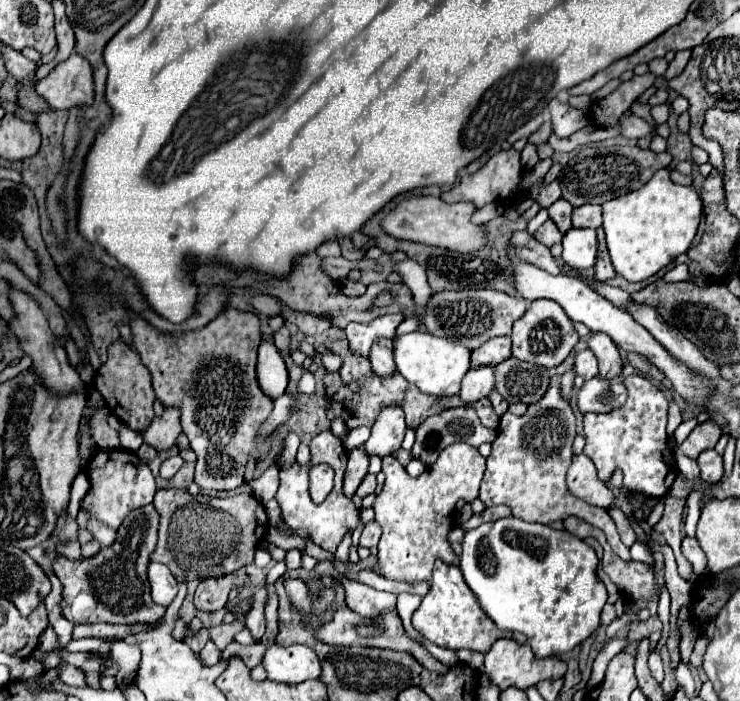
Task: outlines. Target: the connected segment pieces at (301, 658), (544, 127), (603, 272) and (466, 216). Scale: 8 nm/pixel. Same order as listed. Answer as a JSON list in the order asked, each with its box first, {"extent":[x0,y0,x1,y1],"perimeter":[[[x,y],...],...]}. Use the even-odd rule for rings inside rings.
[{"extent":[263,644,321,684],"perimeter":[[[293,644],[289,648],[269,646],[263,656],[263,668],[267,670],[267,678],[283,684],[299,684],[305,680],[319,678],[321,664],[317,654],[309,646]]]},{"extent":[529,120,553,144],"perimeter":[[[545,120],[543,124],[541,124],[541,128],[539,130],[535,130],[531,136],[529,136],[529,142],[533,142],[533,144],[543,144],[543,142],[547,142],[547,138],[549,138],[549,134],[551,134],[553,130],[551,130],[551,122],[549,120]]]},{"extent":[595,228,617,282],"perimeter":[[[601,228],[597,230],[597,240],[599,240],[599,252],[597,252],[597,264],[595,264],[595,278],[605,282],[609,278],[615,278],[617,274],[615,274],[615,268],[611,264],[611,258],[609,258],[609,252],[605,246],[605,234]]]},{"extent":[381,196,487,250],"perimeter":[[[413,196],[403,202],[399,202],[383,220],[381,228],[395,238],[421,242],[427,246],[441,246],[447,250],[479,250],[483,242],[487,242],[483,234],[483,226],[471,224],[471,214],[475,212],[475,206],[471,202],[459,202],[459,204],[447,204],[441,198],[435,196]]]}]

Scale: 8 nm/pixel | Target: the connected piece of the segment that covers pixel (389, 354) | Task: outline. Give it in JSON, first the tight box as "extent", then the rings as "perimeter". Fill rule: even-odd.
{"extent":[369,338,395,376],"perimeter":[[[377,338],[371,346],[369,352],[369,362],[371,362],[371,370],[375,370],[375,360],[377,360],[377,374],[385,376],[385,374],[393,374],[395,370],[395,362],[393,362],[393,340],[389,338]]]}

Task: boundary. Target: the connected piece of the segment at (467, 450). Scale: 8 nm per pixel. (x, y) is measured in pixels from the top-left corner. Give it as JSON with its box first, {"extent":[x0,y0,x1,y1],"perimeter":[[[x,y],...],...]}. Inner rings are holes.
{"extent":[373,442,485,582],"perimeter":[[[461,442],[449,446],[449,450],[443,450],[437,462],[427,466],[427,470],[418,478],[411,478],[405,468],[395,460],[395,456],[383,458],[383,474],[387,478],[383,492],[373,504],[373,510],[375,520],[383,528],[383,536],[379,540],[377,568],[379,572],[383,572],[385,578],[407,582],[431,580],[431,570],[437,558],[447,564],[459,562],[447,542],[451,512],[455,512],[457,500],[473,502],[477,498],[483,472],[485,458],[479,454],[477,448]]]}

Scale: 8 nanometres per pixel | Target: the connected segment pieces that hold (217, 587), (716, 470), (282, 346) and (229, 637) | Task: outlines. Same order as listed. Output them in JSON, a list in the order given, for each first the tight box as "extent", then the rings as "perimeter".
[{"extent":[195,570,247,612],"perimeter":[[[243,570],[237,574],[227,574],[223,578],[209,578],[199,584],[195,592],[195,608],[201,612],[217,612],[225,606],[231,588],[241,588],[247,584]]]},{"extent":[697,450,723,484],"perimeter":[[[715,450],[701,452],[699,458],[697,458],[697,464],[699,464],[699,470],[701,470],[701,478],[705,482],[715,484],[723,478],[723,458]]]},{"extent":[274,326,291,355],"perimeter":[[[283,326],[278,332],[274,334],[274,342],[276,347],[286,355],[291,354],[290,344],[290,332]]]},{"extent":[209,620,245,650],"perimeter":[[[235,620],[231,624],[217,624],[217,626],[211,626],[209,628],[209,640],[219,648],[219,650],[225,650],[227,644],[233,642],[233,636],[245,628],[245,620]]]}]

